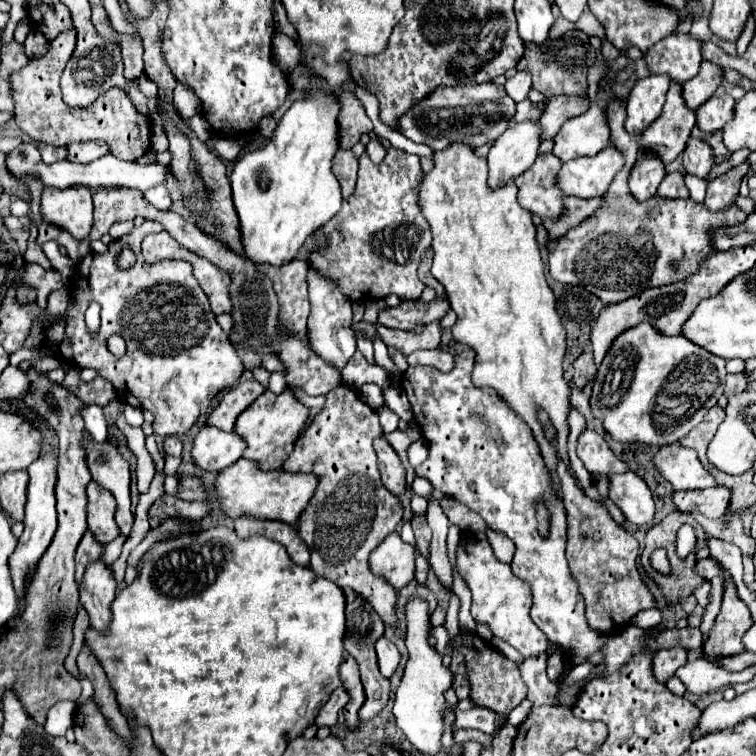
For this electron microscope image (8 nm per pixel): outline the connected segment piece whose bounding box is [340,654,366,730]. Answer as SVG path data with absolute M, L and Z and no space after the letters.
M344 656L342 664L340 664L340 678L342 678L342 686L346 688L350 700L344 708L344 716L346 716L346 724L352 728L352 730L358 730L358 724L360 724L360 718L358 718L358 710L360 706L364 704L366 696L364 696L364 688L362 688L362 682L360 682L360 674L358 674L358 664L352 656Z

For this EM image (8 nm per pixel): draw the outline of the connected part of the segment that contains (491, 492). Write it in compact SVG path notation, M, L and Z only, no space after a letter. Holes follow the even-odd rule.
M466 350L456 356L456 366L448 374L428 366L412 366L404 372L402 388L412 404L414 422L428 444L428 458L420 464L416 476L426 478L444 496L466 504L482 516L488 528L504 532L516 544L510 566L514 576L526 580L532 588L530 618L552 644L558 644L572 658L570 666L582 664L588 656L602 650L610 636L598 636L586 624L584 600L564 558L566 512L562 500L552 492L550 474L530 428L514 416L506 402L498 400L494 390L476 388L470 382L472 366L474 352ZM538 498L544 498L552 512L548 538L538 534L534 508Z

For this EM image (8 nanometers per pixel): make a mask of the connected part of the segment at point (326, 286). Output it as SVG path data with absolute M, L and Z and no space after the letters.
M312 270L308 272L308 290L310 290L310 302L312 302L308 330L310 330L310 346L314 348L314 352L318 352L318 356L326 364L332 364L336 370L342 370L348 358L356 352L356 340L350 328L352 324L350 300L346 300L346 296L342 296L334 286L336 286L334 282L324 280L318 272L312 272Z

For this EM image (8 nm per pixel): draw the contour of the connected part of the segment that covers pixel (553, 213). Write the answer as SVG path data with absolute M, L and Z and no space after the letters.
M540 154L536 162L514 180L518 186L518 204L540 218L560 218L564 214L564 196L556 186L560 166L562 162L554 154Z

